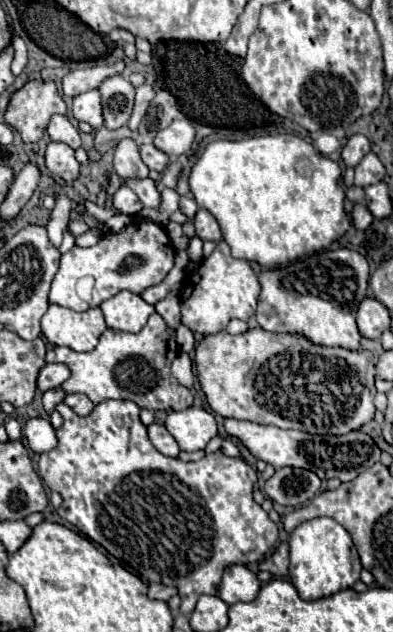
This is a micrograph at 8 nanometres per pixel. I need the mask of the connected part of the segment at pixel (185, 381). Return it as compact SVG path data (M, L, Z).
M181 352L177 358L175 358L175 362L173 362L173 366L171 366L171 372L173 372L173 376L177 378L177 382L179 384L183 384L185 388L191 388L193 386L193 382L195 382L195 376L193 376L193 372L191 372L191 358L189 358L189 354L185 354L185 352Z

